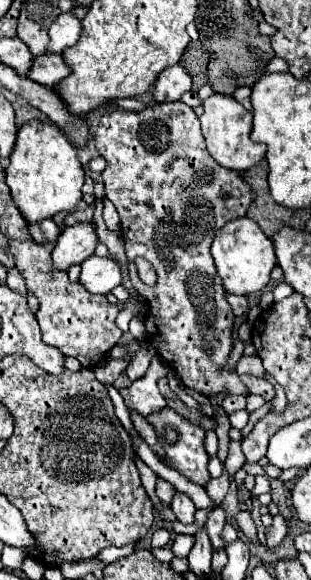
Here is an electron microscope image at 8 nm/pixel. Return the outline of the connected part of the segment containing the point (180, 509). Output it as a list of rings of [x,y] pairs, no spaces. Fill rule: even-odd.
[[[174,493],[172,497],[172,511],[174,515],[178,517],[178,521],[182,523],[194,523],[194,513],[196,513],[196,507],[192,503],[192,499],[186,495],[186,493]]]

